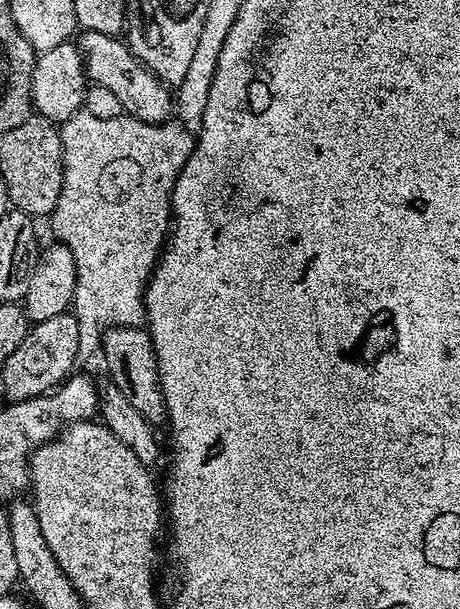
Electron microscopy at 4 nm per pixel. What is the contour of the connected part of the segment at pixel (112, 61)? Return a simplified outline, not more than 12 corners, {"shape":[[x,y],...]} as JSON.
{"shape":[[82,31],[86,78],[145,123],[172,115],[172,91],[119,36]]}

